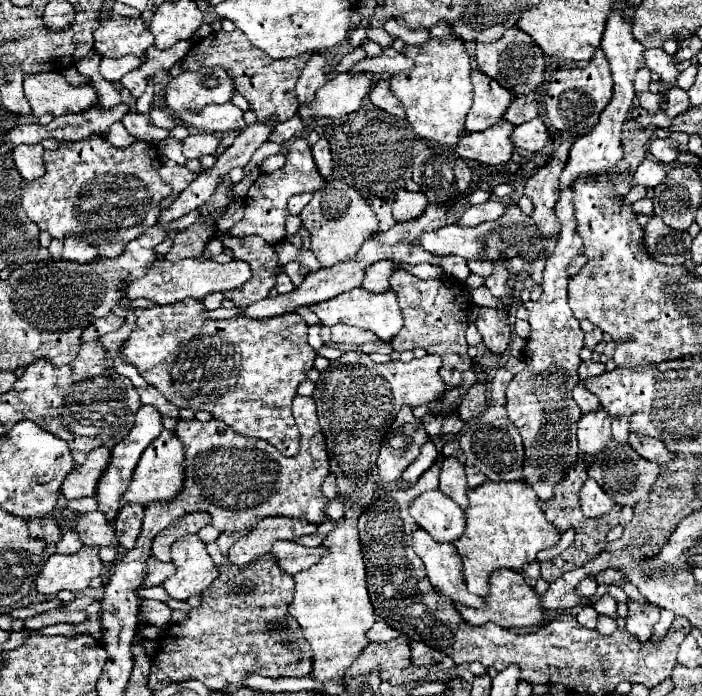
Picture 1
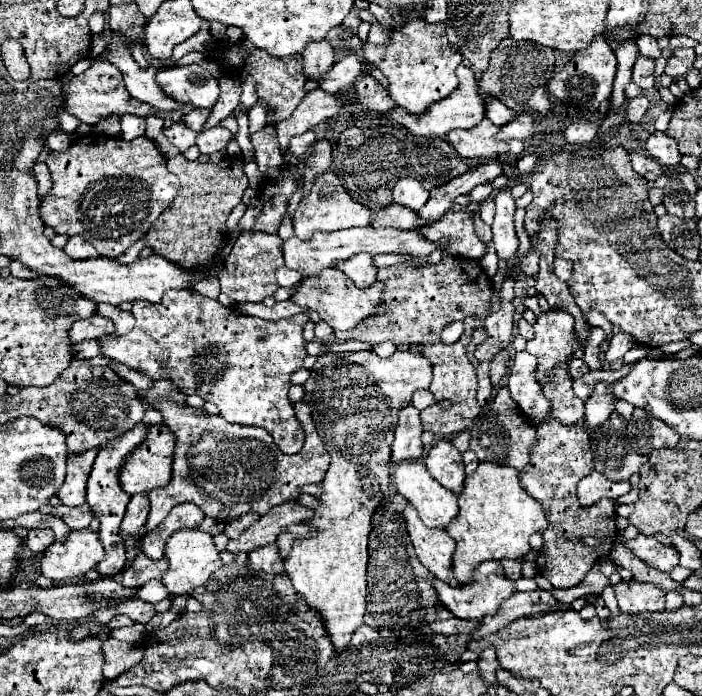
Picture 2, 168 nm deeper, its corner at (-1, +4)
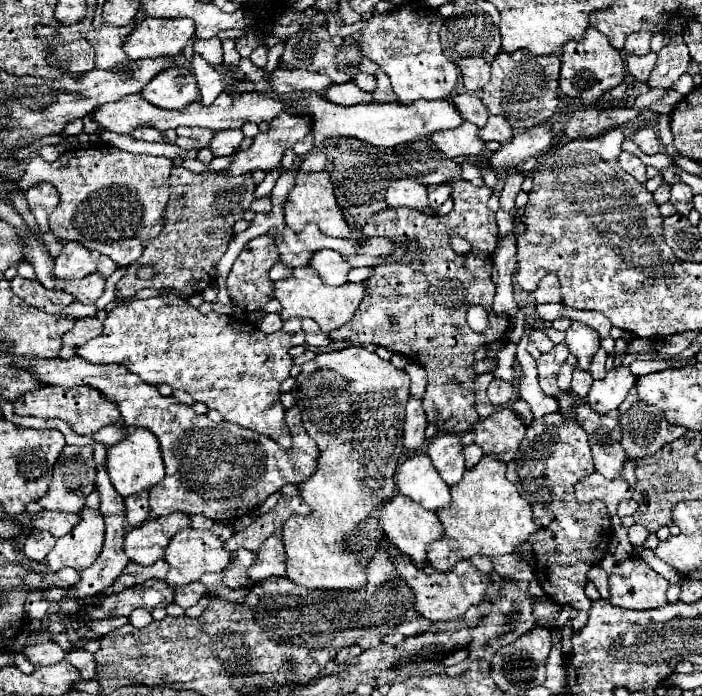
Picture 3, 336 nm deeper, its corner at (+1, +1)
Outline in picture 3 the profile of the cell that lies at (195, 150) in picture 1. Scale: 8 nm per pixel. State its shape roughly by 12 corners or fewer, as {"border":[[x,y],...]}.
{"border":[[241,129],[217,131],[209,143],[215,157],[233,155],[243,141]]}

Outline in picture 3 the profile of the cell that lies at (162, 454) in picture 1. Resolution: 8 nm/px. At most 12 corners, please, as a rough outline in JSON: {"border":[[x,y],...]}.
{"border":[[129,427],[107,449],[121,497],[155,487],[165,475],[159,441]]}

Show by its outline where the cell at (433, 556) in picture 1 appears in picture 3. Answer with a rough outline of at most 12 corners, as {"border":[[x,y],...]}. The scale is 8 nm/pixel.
{"border":[[403,495],[383,505],[387,537],[419,567],[441,539],[437,513]]}

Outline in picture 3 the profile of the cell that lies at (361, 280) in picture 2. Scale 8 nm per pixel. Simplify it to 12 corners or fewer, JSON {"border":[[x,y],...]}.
{"border":[[321,249],[311,267],[325,285],[343,285],[351,265],[343,255]]}

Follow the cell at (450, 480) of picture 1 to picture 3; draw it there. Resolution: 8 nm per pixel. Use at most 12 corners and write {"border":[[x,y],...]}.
{"border":[[455,433],[427,445],[433,467],[449,487],[465,473],[463,445]]}

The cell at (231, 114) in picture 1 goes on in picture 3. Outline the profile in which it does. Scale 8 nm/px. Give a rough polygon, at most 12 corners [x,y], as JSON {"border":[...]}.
{"border":[[133,25],[89,27],[97,69],[121,69],[129,61],[123,39]]}

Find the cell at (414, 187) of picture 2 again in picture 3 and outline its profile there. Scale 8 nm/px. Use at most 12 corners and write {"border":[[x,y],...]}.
{"border":[[413,179],[393,181],[389,207],[429,207],[427,189]]}

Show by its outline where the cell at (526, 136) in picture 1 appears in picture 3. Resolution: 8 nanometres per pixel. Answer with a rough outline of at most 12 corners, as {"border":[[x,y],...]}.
{"border":[[491,115],[479,129],[483,141],[507,143],[513,127],[503,115]]}

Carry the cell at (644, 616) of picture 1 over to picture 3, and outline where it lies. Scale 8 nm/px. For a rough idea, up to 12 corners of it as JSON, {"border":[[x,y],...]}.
{"border":[[645,561],[613,567],[609,603],[655,609],[669,583]]}

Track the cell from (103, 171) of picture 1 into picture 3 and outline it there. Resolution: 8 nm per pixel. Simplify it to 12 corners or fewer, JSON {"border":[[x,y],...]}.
{"border":[[111,145],[35,155],[63,243],[127,267],[163,229],[167,157]]}

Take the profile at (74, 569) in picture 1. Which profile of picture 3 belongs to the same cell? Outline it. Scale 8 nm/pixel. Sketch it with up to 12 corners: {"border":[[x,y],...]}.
{"border":[[99,511],[57,539],[45,557],[49,571],[77,571],[95,563],[105,523]]}

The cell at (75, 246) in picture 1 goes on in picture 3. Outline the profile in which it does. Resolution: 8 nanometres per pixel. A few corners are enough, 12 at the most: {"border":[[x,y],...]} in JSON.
{"border":[[65,243],[55,277],[81,279],[97,271],[99,253]]}

